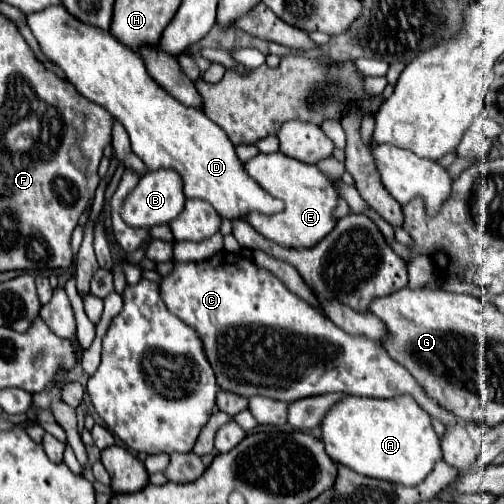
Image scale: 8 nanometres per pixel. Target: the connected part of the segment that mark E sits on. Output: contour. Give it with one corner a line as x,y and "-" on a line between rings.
278,151
270,155
258,153
256,157
252,157
252,161
244,163
244,169
266,193
284,201
282,213
274,215
250,213
244,217
258,233
284,247
312,247
334,229
336,221
332,217
332,211
336,207
338,193
332,185
328,185
330,181
320,173
316,165
306,165
302,161
284,157

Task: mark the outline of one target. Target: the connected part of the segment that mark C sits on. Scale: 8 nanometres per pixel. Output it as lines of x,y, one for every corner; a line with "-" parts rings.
220,251
210,259
198,263
174,263
170,275
160,281
160,297
172,315
182,317
182,321
196,329
208,363
216,373
216,383
222,391
240,395
250,399
252,395
264,395
276,401
292,403
296,399
320,395
320,393
344,393
344,395
360,395
360,397
376,397
376,399
392,399
398,395
412,395
416,403
428,413
438,417
444,425
462,423
464,427
476,427
480,435
484,429
476,423
466,423
446,409
442,409
436,401
432,401
416,379
396,363
382,345
372,343
368,337
350,335
332,325
322,311
294,295
274,273
258,267
252,259
240,253

